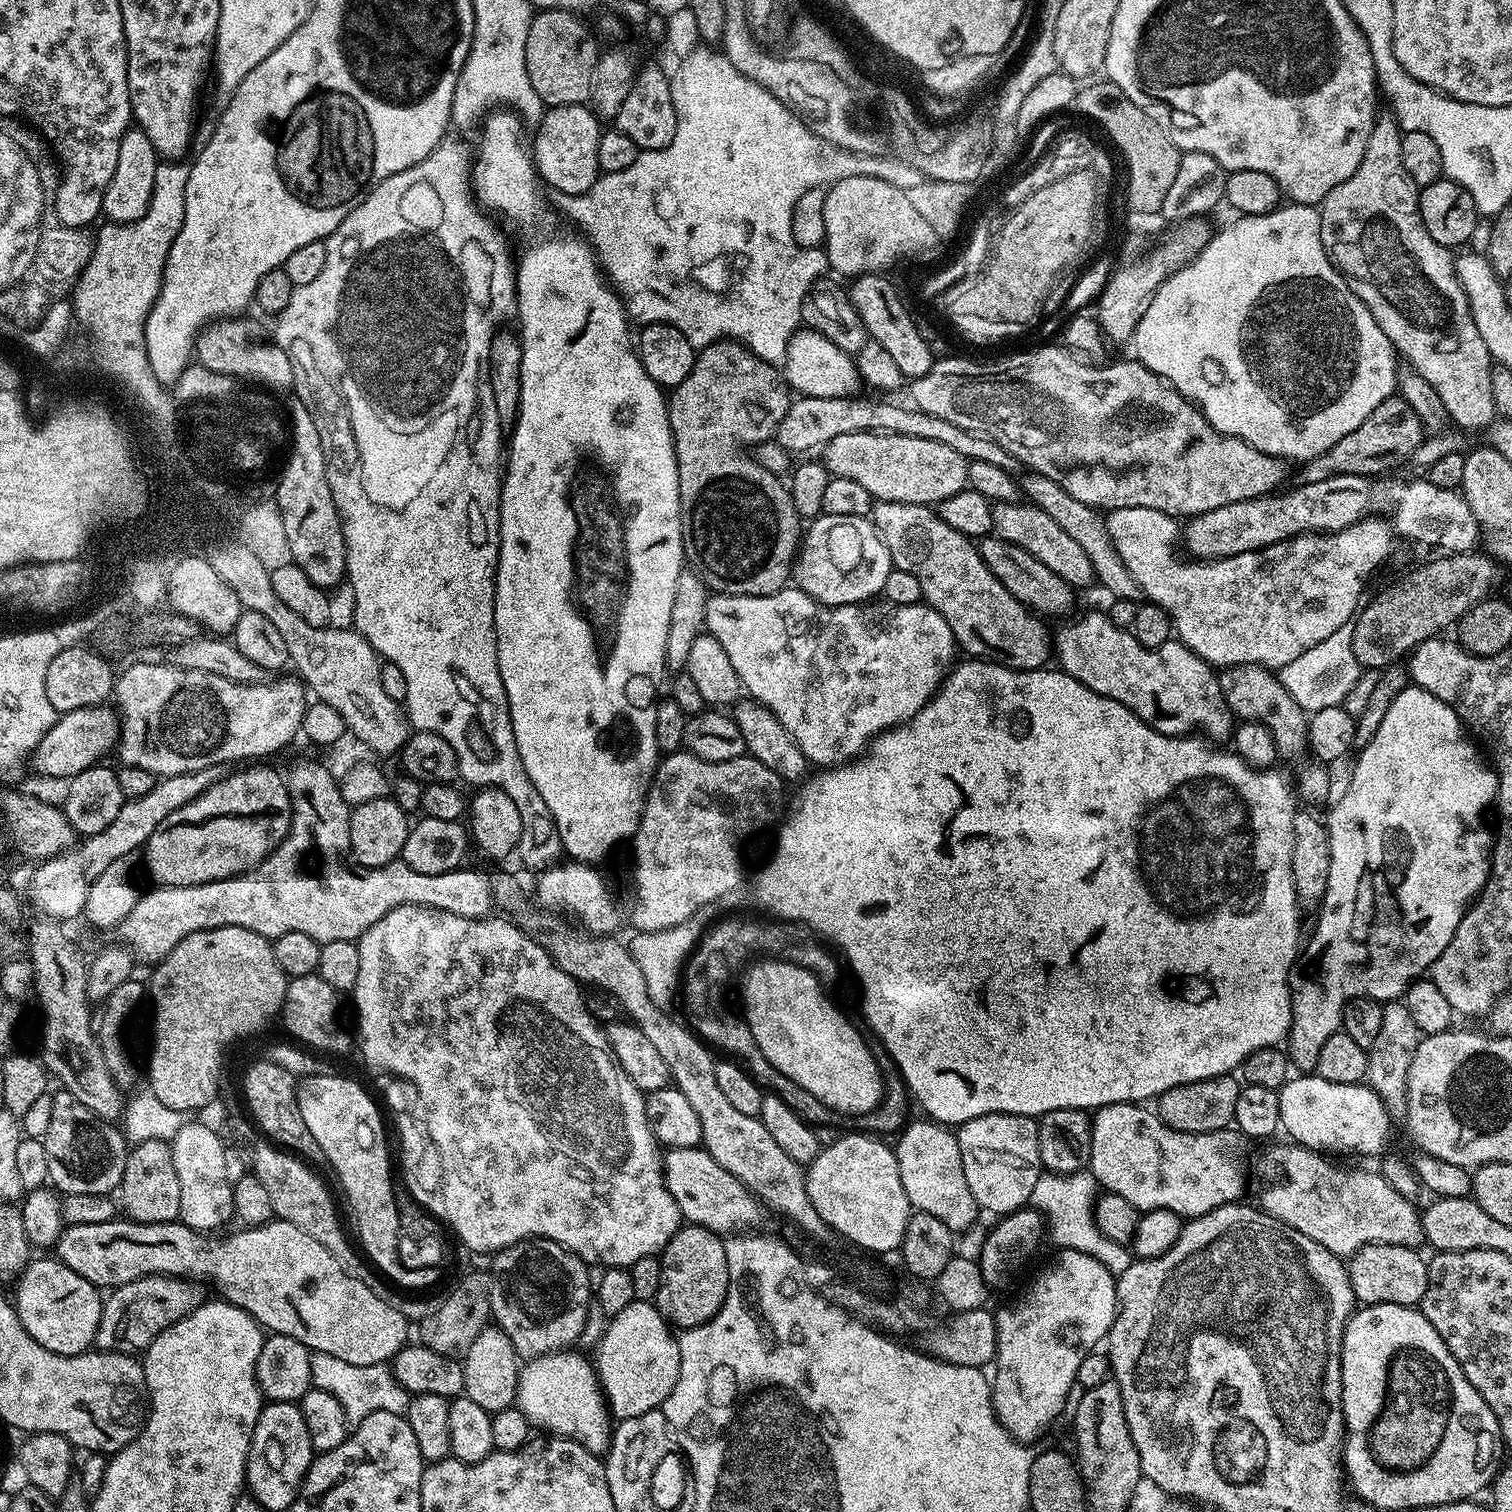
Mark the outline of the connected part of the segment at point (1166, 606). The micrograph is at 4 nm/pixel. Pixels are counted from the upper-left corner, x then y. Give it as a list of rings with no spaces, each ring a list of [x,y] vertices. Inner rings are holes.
[[[1142,506],[1133,508],[1114,508],[1107,513],[1108,530],[1110,538],[1114,542],[1114,550],[1118,559],[1134,574],[1134,582],[1142,586],[1145,597],[1151,603],[1157,604],[1172,620],[1172,631],[1175,639],[1193,652],[1198,658],[1202,658],[1206,663],[1223,670],[1240,667],[1243,664],[1258,664],[1263,668],[1279,670],[1286,666],[1288,662],[1303,654],[1312,646],[1317,646],[1318,642],[1330,637],[1334,630],[1338,630],[1343,624],[1349,623],[1357,615],[1361,607],[1362,599],[1360,595],[1364,592],[1364,582],[1371,576],[1372,571],[1387,558],[1392,552],[1392,540],[1394,541],[1394,529],[1387,519],[1379,515],[1367,516],[1365,520],[1360,520],[1354,526],[1343,528],[1337,532],[1303,532],[1300,536],[1295,536],[1289,540],[1283,540],[1277,544],[1271,544],[1265,548],[1260,548],[1256,552],[1246,554],[1234,554],[1224,556],[1220,560],[1202,560],[1199,558],[1185,558],[1176,553],[1176,539],[1181,539],[1182,528],[1178,525],[1177,517],[1170,514],[1162,514],[1162,510],[1150,510]]]

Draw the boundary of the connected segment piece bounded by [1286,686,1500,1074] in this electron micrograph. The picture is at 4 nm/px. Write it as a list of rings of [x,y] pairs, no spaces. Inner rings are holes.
[[[1407,686],[1402,690],[1393,702],[1390,704],[1390,710],[1386,713],[1386,718],[1382,719],[1382,724],[1378,727],[1377,733],[1374,734],[1374,738],[1371,738],[1369,744],[1365,748],[1359,749],[1356,765],[1352,768],[1352,781],[1344,788],[1344,793],[1340,796],[1340,801],[1332,808],[1332,813],[1326,816],[1326,823],[1328,826],[1328,841],[1330,842],[1330,878],[1326,882],[1326,894],[1324,895],[1322,903],[1319,905],[1318,911],[1320,911],[1320,917],[1316,920],[1316,929],[1312,932],[1312,941],[1307,941],[1306,944],[1306,956],[1312,959],[1312,969],[1308,972],[1308,977],[1301,982],[1300,985],[1295,985],[1294,991],[1291,993],[1292,997],[1292,1025],[1288,1031],[1288,1039],[1286,1041],[1286,1051],[1290,1057],[1291,1063],[1296,1064],[1301,1073],[1308,1074],[1315,1069],[1316,1063],[1318,1062],[1318,1054],[1325,1045],[1326,1040],[1330,1038],[1335,1032],[1341,1031],[1344,1023],[1344,1005],[1350,1000],[1359,1000],[1361,998],[1366,1000],[1378,1000],[1381,1002],[1387,1001],[1399,1001],[1403,997],[1404,993],[1407,992],[1412,981],[1421,979],[1431,969],[1432,964],[1442,954],[1442,950],[1446,950],[1446,946],[1450,946],[1450,938],[1454,938],[1454,930],[1458,930],[1458,926],[1462,922],[1464,913],[1468,911],[1470,905],[1479,897],[1480,893],[1484,891],[1485,884],[1488,883],[1488,878],[1492,874],[1492,850],[1494,847],[1494,832],[1493,829],[1488,829],[1488,815],[1493,815],[1494,809],[1498,804],[1498,797],[1500,795],[1500,780],[1496,776],[1495,771],[1487,759],[1482,755],[1481,749],[1477,747],[1475,743],[1470,739],[1469,733],[1466,731],[1466,725],[1463,720],[1460,719],[1460,715],[1452,709],[1450,706],[1446,706],[1446,702],[1442,702],[1442,698],[1438,698],[1434,694],[1430,694],[1430,690],[1422,690],[1415,686]]]

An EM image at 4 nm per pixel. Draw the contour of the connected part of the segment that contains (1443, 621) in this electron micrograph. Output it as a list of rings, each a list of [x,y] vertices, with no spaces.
[[[1480,550],[1440,554],[1437,560],[1418,565],[1409,576],[1402,577],[1397,584],[1390,585],[1359,609],[1353,623],[1353,650],[1361,669],[1385,670],[1403,661],[1422,642],[1439,637],[1443,628],[1451,629],[1466,614],[1466,610],[1493,595],[1492,588],[1500,584],[1500,572],[1501,565]]]

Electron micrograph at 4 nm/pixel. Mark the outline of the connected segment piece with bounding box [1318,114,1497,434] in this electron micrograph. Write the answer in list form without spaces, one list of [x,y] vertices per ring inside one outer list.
[[[1377,115],[1370,130],[1370,142],[1366,142],[1366,154],[1358,162],[1358,170],[1346,178],[1319,205],[1320,237],[1326,254],[1343,276],[1354,294],[1374,314],[1374,322],[1382,326],[1382,334],[1401,357],[1438,393],[1446,405],[1449,421],[1465,433],[1483,433],[1497,419],[1494,394],[1490,390],[1490,378],[1494,367],[1488,355],[1486,343],[1478,334],[1471,317],[1467,296],[1456,277],[1456,261],[1453,249],[1442,246],[1426,234],[1426,226],[1420,217],[1420,188],[1406,174],[1402,166],[1401,130],[1395,116]]]

